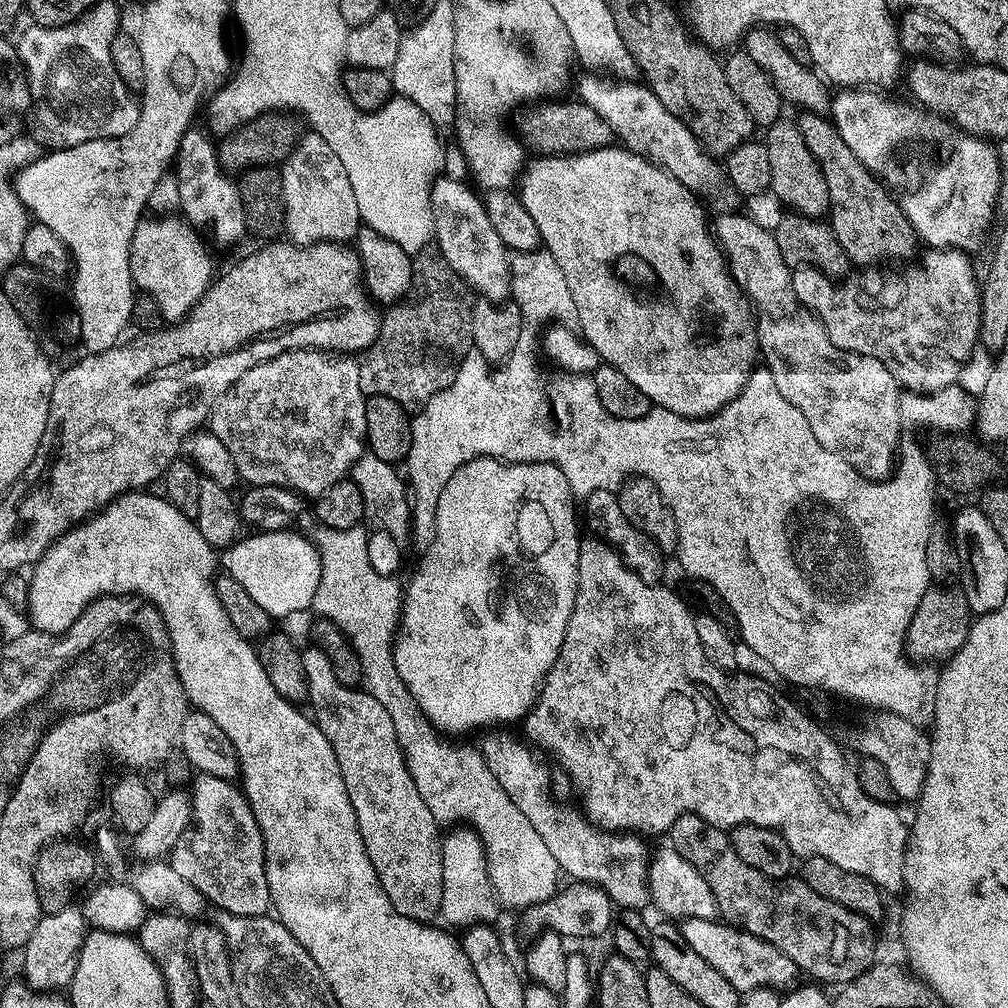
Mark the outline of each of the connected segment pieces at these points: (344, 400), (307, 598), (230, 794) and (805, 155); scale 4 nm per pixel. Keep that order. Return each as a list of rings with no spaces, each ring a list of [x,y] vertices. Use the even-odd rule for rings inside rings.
[[[293,348],[246,370],[222,394],[210,417],[210,431],[230,450],[237,477],[245,485],[282,487],[309,498],[345,479],[366,452],[366,397],[358,382],[359,363],[351,355]]]
[[[283,529],[276,531],[254,532],[254,535],[243,537],[231,545],[222,556],[222,566],[227,575],[232,576],[236,582],[242,583],[250,598],[266,610],[274,618],[298,614],[313,607],[316,600],[318,586],[321,584],[321,556],[315,543],[308,537]]]
[[[199,773],[190,788],[191,820],[181,835],[170,863],[186,882],[196,886],[204,898],[219,911],[238,914],[242,917],[265,915],[271,909],[269,882],[265,874],[265,848],[256,815],[250,810],[247,795],[233,781],[218,778],[216,775]]]
[[[781,118],[773,122],[766,129],[762,143],[768,147],[770,154],[770,182],[771,195],[790,204],[791,209],[797,210],[805,216],[823,217],[829,211],[830,194],[827,193],[826,178],[823,170],[810,152],[806,141],[800,133],[795,119]]]

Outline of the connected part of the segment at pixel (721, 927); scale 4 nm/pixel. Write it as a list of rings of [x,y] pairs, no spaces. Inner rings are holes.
[[[690,918],[679,925],[680,933],[690,942],[690,946],[730,982],[736,991],[743,994],[755,988],[774,988],[788,990],[797,983],[798,969],[796,963],[782,950],[770,946],[764,940],[754,938],[754,934],[743,932],[732,924],[725,924],[723,920],[703,920],[702,918]]]

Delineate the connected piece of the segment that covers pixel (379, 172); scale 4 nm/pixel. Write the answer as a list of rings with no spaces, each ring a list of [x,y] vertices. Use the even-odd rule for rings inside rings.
[[[402,95],[386,101],[377,112],[360,112],[360,120],[364,120],[368,128],[360,128],[360,140],[344,144],[344,152],[338,154],[342,167],[346,169],[346,178],[350,178],[350,190],[354,190],[354,202],[358,202],[360,219],[367,227],[402,246],[406,252],[415,254],[434,236],[432,186],[444,168],[444,148],[440,145],[439,136],[441,133],[418,105]]]

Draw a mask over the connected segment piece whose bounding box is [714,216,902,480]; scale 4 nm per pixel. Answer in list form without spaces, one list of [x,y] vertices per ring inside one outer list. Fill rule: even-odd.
[[[724,216],[717,224],[715,221],[714,234],[732,274],[752,301],[758,352],[763,367],[774,374],[778,394],[782,394],[790,406],[798,406],[798,410],[802,410],[814,438],[818,438],[826,450],[837,452],[868,480],[888,479],[897,467],[902,441],[902,389],[890,370],[886,370],[878,358],[842,350],[830,342],[830,334],[824,329],[820,317],[797,298],[792,285],[792,268],[782,258],[782,250],[778,250],[778,242],[769,229],[767,232],[758,221],[748,216]]]

